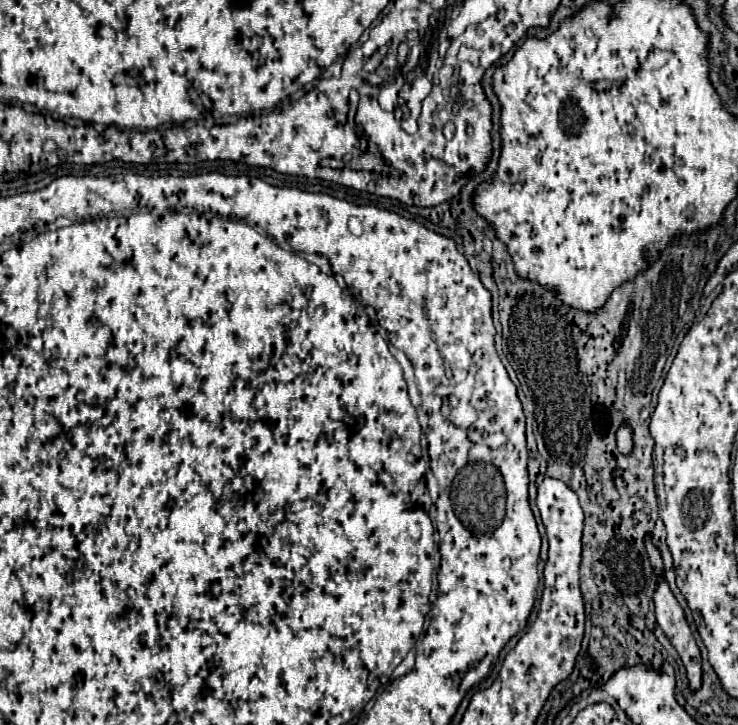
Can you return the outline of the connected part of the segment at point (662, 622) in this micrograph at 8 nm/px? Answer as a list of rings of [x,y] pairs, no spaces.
[[[664,581],[658,583],[654,593],[656,603],[656,621],[662,627],[668,641],[676,647],[686,673],[688,673],[688,685],[692,691],[698,691],[702,685],[702,667],[700,667],[700,649],[694,641],[694,635],[686,623],[684,611],[674,599],[672,591]]]

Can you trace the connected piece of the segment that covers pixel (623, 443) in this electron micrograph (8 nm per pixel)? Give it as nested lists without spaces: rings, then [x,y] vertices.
[[[624,425],[620,431],[618,431],[618,449],[626,455],[632,451],[632,435],[630,435],[630,429]]]

